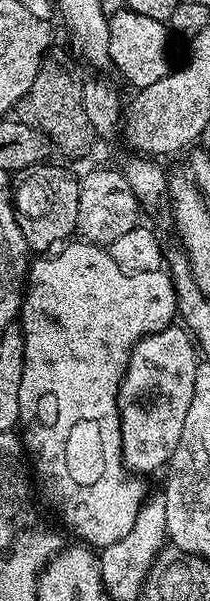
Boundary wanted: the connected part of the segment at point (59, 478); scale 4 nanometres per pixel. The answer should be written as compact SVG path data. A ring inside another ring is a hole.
M77 239L57 252L38 256L30 264L23 290L19 324L25 336L25 362L19 383L19 429L32 472L53 496L62 523L84 544L104 547L119 543L131 531L147 500L144 480L127 475L123 468L117 392L127 371L129 352L138 341L174 324L177 296L168 272L125 273L111 259L108 248L100 245Z

